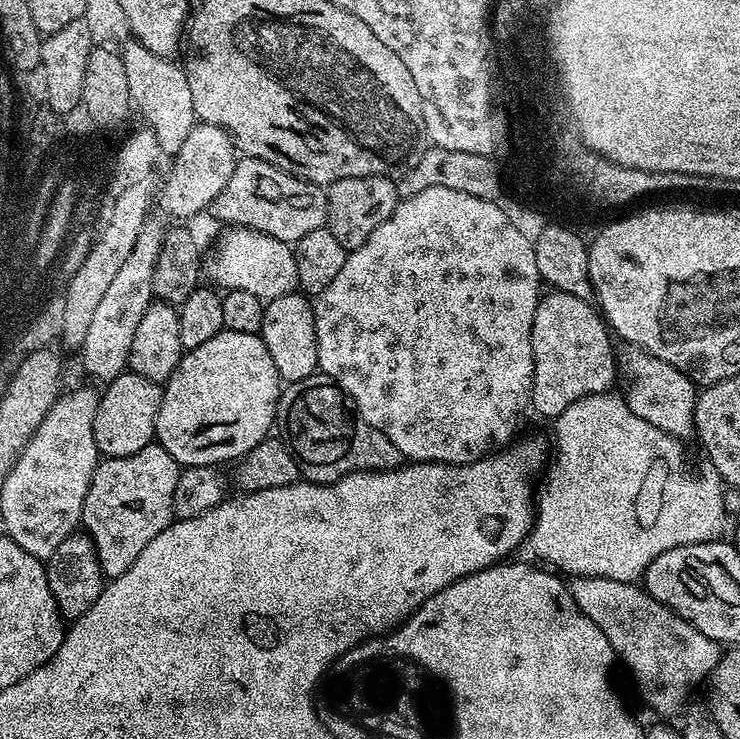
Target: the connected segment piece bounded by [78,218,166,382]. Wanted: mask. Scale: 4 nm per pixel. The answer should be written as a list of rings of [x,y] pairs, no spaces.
[[[155,218],[145,220],[138,234],[138,242],[134,242],[134,250],[130,250],[126,262],[122,262],[118,274],[111,280],[106,294],[102,294],[102,302],[98,302],[86,338],[78,349],[78,356],[84,363],[86,375],[107,382],[128,368],[128,355],[134,342],[134,330],[138,330],[142,314],[146,314],[146,310],[154,303],[152,279],[165,231],[165,225],[160,225]]]

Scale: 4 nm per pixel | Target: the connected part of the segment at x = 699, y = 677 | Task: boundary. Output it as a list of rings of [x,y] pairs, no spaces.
[[[577,576],[571,581],[570,591],[578,610],[606,634],[606,642],[610,642],[615,659],[620,660],[632,671],[636,679],[636,688],[640,696],[657,712],[657,717],[672,718],[676,711],[688,700],[695,684],[700,684],[711,677],[722,655],[721,645],[706,638],[702,630],[690,626],[674,610],[670,610],[662,602],[658,602],[650,593],[645,592],[639,583],[614,578],[598,578],[597,576]]]

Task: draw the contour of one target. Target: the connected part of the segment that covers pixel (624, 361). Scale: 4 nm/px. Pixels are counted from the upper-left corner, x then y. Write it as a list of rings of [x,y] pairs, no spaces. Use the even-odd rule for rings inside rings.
[[[624,346],[624,349],[621,347],[618,352],[618,372],[622,377],[622,384],[624,380],[625,388],[624,392],[622,391],[622,399],[628,403],[628,409],[634,414],[638,414],[638,418],[646,418],[646,422],[650,422],[650,426],[658,426],[658,430],[666,430],[666,434],[671,436],[679,436],[681,438],[691,437],[693,435],[696,423],[694,422],[694,410],[696,409],[696,397],[698,395],[697,385],[692,381],[692,379],[686,374],[682,374],[673,364],[667,364],[662,362],[662,358],[658,358],[654,354],[644,351],[642,348],[635,346]]]

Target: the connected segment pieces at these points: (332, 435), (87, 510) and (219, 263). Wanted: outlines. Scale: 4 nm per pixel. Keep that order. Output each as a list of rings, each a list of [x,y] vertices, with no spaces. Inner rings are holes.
[[[312,375],[298,381],[300,390],[286,400],[286,410],[278,410],[278,432],[285,444],[292,449],[292,456],[300,466],[300,475],[309,484],[333,484],[343,476],[349,476],[350,466],[356,464],[356,426],[362,423],[360,413],[350,403],[344,392],[328,376],[324,375],[324,382],[314,384]]]
[[[159,442],[142,446],[138,454],[104,458],[97,463],[80,519],[83,531],[96,547],[105,577],[126,574],[134,566],[134,558],[174,522],[174,486],[178,486],[181,471],[181,465]]]
[[[253,228],[224,230],[212,256],[212,276],[224,290],[247,290],[262,301],[270,301],[293,291],[296,282],[296,258],[293,249],[278,238],[256,232]]]

